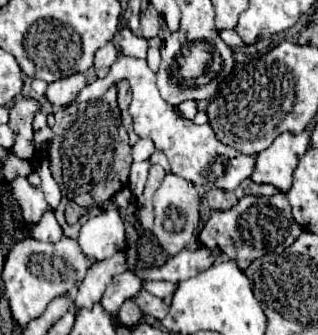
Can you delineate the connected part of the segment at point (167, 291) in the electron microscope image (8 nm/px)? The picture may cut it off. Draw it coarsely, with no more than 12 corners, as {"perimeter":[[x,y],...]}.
{"perimeter":[[145,282],[145,290],[157,298],[171,302],[173,282]]}

